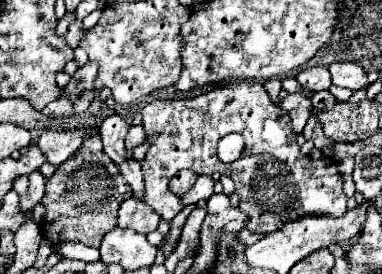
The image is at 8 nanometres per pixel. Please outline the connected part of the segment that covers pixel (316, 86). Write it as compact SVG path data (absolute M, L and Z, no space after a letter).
M315 66L315 68L307 68L295 74L295 80L307 88L307 90L327 90L331 86L331 76L329 70L325 66Z

